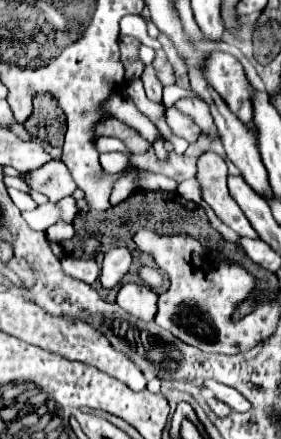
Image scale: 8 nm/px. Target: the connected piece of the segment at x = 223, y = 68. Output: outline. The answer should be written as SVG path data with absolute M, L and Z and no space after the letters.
M213 50L207 56L205 68L207 78L211 78L211 86L221 94L231 112L239 116L239 120L251 122L251 84L243 72L241 62L227 52Z

